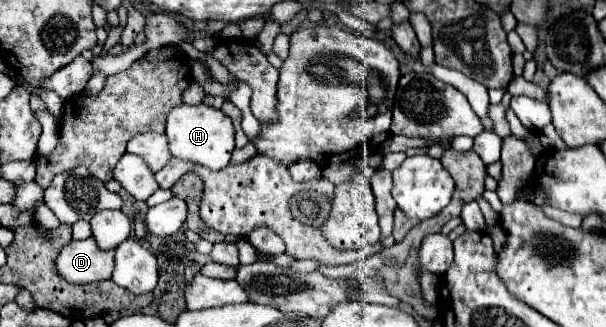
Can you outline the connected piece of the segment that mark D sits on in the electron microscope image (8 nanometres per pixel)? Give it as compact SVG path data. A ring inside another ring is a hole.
M70 241L56 257L56 273L68 283L94 283L112 277L114 251L100 251L96 241Z

